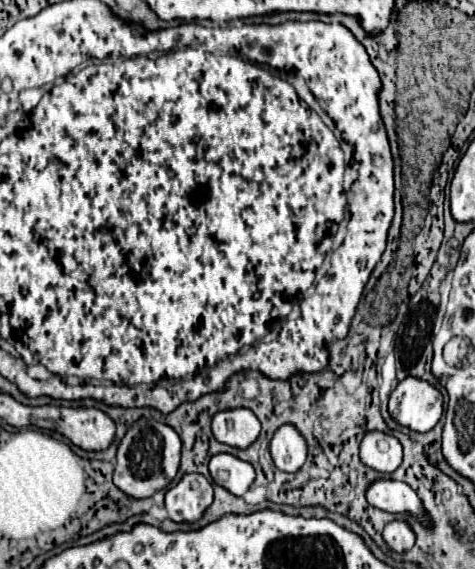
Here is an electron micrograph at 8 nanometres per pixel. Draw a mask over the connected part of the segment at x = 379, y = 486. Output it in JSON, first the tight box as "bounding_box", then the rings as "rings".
{"bounding_box":[367,480,431,526],"rings":[[[377,480],[367,490],[367,502],[379,510],[393,514],[409,514],[417,522],[431,526],[431,516],[425,512],[419,496],[405,482]]]}

